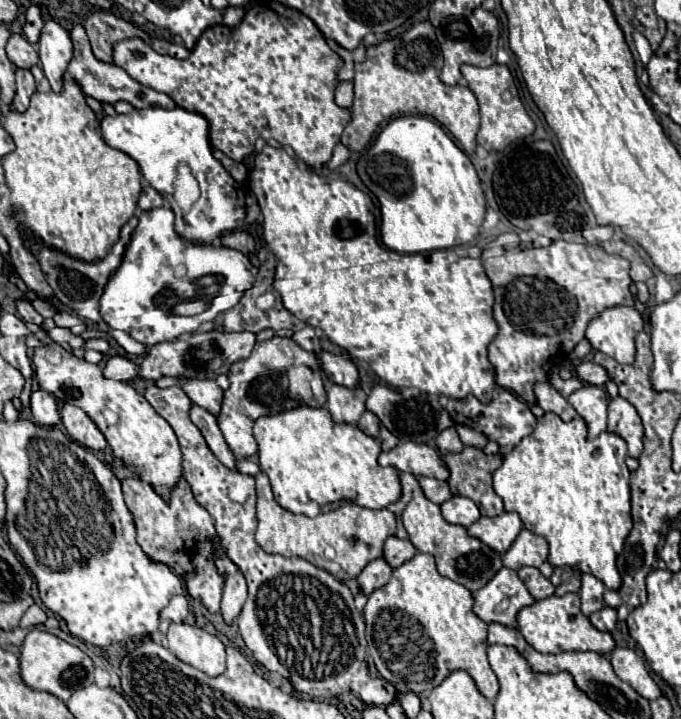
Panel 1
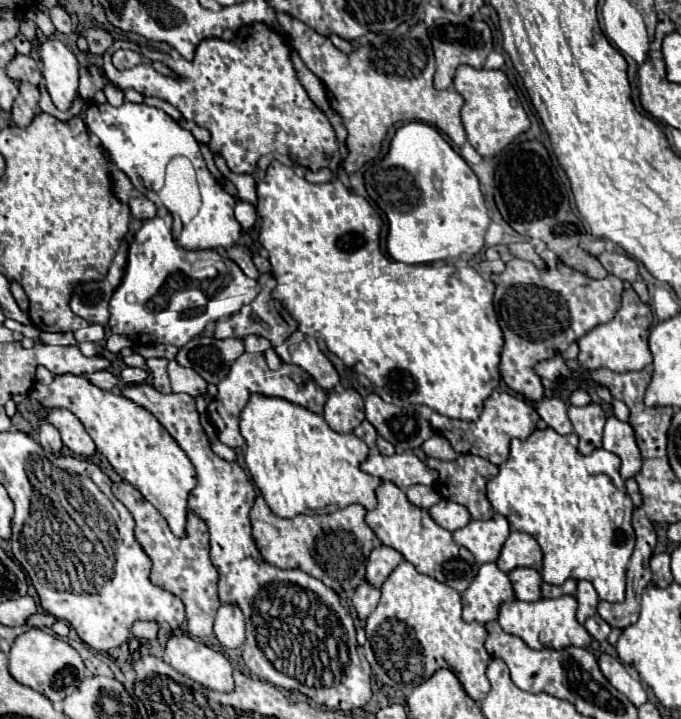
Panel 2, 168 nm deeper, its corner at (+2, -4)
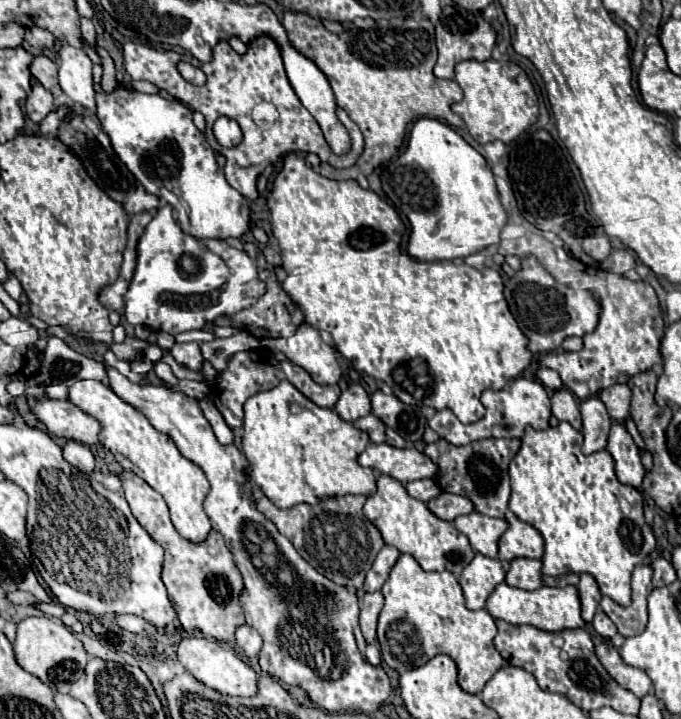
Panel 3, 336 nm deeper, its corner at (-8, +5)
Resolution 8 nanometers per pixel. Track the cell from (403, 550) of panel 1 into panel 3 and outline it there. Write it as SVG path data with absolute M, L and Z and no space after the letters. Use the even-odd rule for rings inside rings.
M384 546L384 548L380 550L380 554L376 556L370 572L366 574L366 582L364 582L364 590L366 590L366 592L376 592L376 590L382 588L382 584L386 582L392 566L396 564L398 556L400 556L398 548Z

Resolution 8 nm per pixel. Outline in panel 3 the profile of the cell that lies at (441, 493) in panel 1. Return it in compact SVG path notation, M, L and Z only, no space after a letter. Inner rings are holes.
M414 480L414 482L408 482L406 484L406 490L412 498L418 498L422 502L428 502L430 498L438 496L442 490L438 488L436 480Z

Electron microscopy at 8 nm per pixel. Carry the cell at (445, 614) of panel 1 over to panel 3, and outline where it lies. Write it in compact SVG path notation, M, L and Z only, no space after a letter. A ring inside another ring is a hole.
M402 554L394 564L386 584L382 586L384 608L378 620L378 642L382 650L382 660L388 668L398 670L400 674L408 668L418 668L432 660L436 654L448 654L458 666L458 684L470 694L480 694L486 682L506 664L500 652L494 648L492 640L496 636L496 624L490 612L472 612L466 608L464 592L458 578L452 572L426 572L410 554Z

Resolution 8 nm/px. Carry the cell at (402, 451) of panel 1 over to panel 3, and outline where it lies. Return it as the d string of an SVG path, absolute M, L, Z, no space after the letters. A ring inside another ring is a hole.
M368 444L368 448L358 456L362 466L388 474L402 484L420 478L434 478L438 466L416 448L394 448L390 444Z

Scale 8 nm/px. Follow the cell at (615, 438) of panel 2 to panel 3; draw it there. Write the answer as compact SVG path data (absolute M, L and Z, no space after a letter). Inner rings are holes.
M614 422L610 436L608 436L608 446L606 450L612 454L616 462L616 476L622 484L630 484L634 488L640 488L642 478L644 478L644 466L640 460L640 450L634 444L630 432L622 422Z

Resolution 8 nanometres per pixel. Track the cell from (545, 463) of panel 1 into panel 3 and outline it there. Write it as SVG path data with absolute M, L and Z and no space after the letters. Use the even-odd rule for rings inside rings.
M560 422L558 426L550 426L546 430L534 430L530 426L526 426L526 432L524 432L524 438L522 438L522 446L518 450L518 454L512 458L510 462L510 488L512 488L512 494L510 494L510 502L508 502L508 508L524 522L532 524L544 538L546 542L546 550L544 550L544 556L542 556L542 574L548 574L548 576L566 576L570 572L576 572L576 574L582 574L582 572L588 572L596 578L598 586L600 586L600 592L610 596L614 602L618 602L620 606L628 606L630 604L630 576L632 576L632 570L636 568L636 564L642 564L646 560L646 556L652 552L652 548L656 546L656 540L654 540L654 534L652 534L652 528L646 524L644 520L644 512L642 512L642 494L636 490L636 488L630 488L628 484L618 484L618 478L614 476L614 460L610 460L610 452L606 450L600 450L600 452L594 452L590 456L584 456L582 454L582 432L578 432L576 428L572 428L568 422Z

